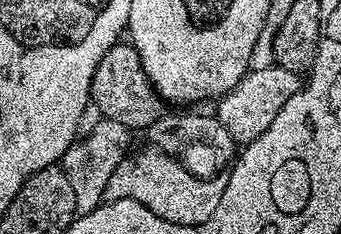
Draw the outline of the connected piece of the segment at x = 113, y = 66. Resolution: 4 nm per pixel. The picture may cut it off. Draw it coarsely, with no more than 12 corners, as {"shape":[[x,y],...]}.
{"shape":[[131,41],[98,60],[90,102],[144,132],[166,103]]}

